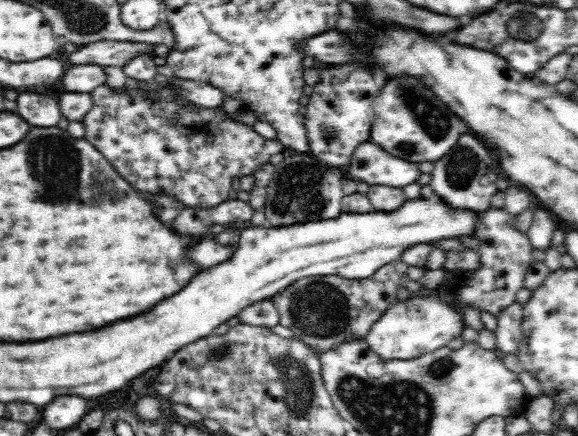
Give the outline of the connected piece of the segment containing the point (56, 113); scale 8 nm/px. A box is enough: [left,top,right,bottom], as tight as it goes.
[16,92,62,126]

